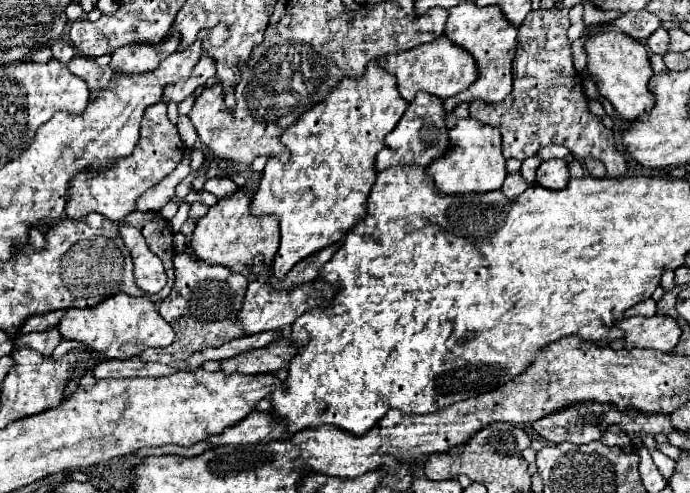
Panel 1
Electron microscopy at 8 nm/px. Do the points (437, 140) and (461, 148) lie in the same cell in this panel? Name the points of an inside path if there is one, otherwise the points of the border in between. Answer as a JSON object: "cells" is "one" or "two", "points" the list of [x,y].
{"cells":"two","points":[[426,168],[435,160],[439,160],[445,152],[450,151],[449,130]]}

